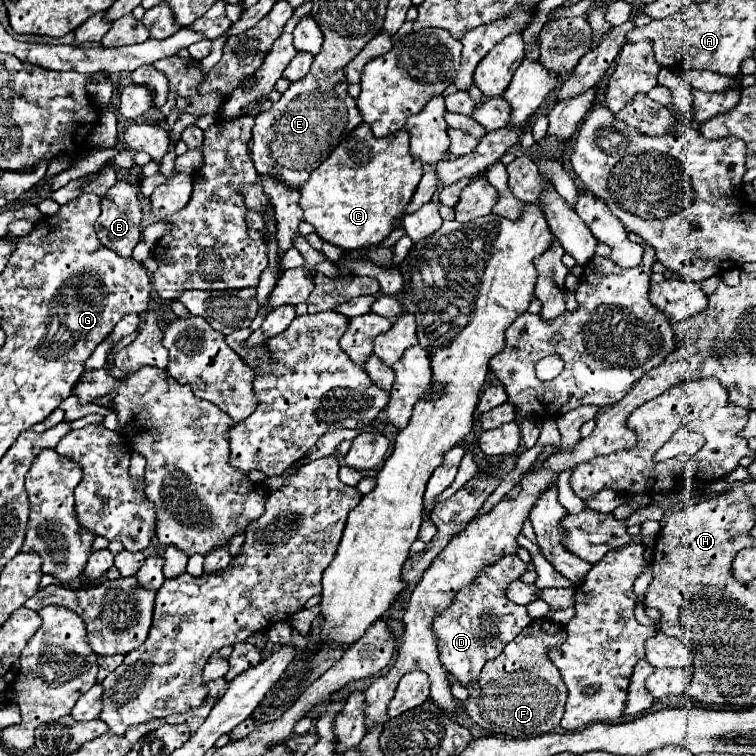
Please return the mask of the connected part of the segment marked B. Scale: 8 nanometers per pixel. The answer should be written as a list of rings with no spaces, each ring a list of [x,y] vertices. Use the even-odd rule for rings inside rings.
[[[124,175],[120,177],[114,187],[110,187],[110,191],[102,197],[100,203],[100,217],[94,223],[94,231],[100,239],[100,243],[112,251],[116,251],[118,255],[132,255],[132,249],[138,245],[140,241],[140,227],[142,227],[142,209],[140,209],[140,201],[138,201],[138,183]]]

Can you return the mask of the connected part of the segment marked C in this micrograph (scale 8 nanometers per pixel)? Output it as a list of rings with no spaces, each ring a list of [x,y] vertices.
[[[362,123],[336,147],[336,151],[330,153],[330,157],[318,169],[310,173],[310,179],[302,185],[300,207],[304,209],[304,221],[314,225],[320,239],[344,251],[380,245],[394,229],[396,219],[400,219],[406,213],[406,205],[412,201],[422,173],[422,163],[410,155],[410,137],[404,129],[388,137],[376,139],[372,135],[372,129],[368,129],[368,125]]]

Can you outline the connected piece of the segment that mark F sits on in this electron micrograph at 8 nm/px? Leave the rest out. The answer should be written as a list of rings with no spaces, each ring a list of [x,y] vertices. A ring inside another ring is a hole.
[[[548,617],[536,619],[520,633],[520,637],[516,637],[516,641],[510,641],[496,659],[488,661],[480,679],[466,687],[468,699],[462,707],[472,721],[490,733],[516,739],[558,731],[568,691],[558,669],[548,661],[546,649],[550,645],[560,645],[564,637],[564,625]]]

